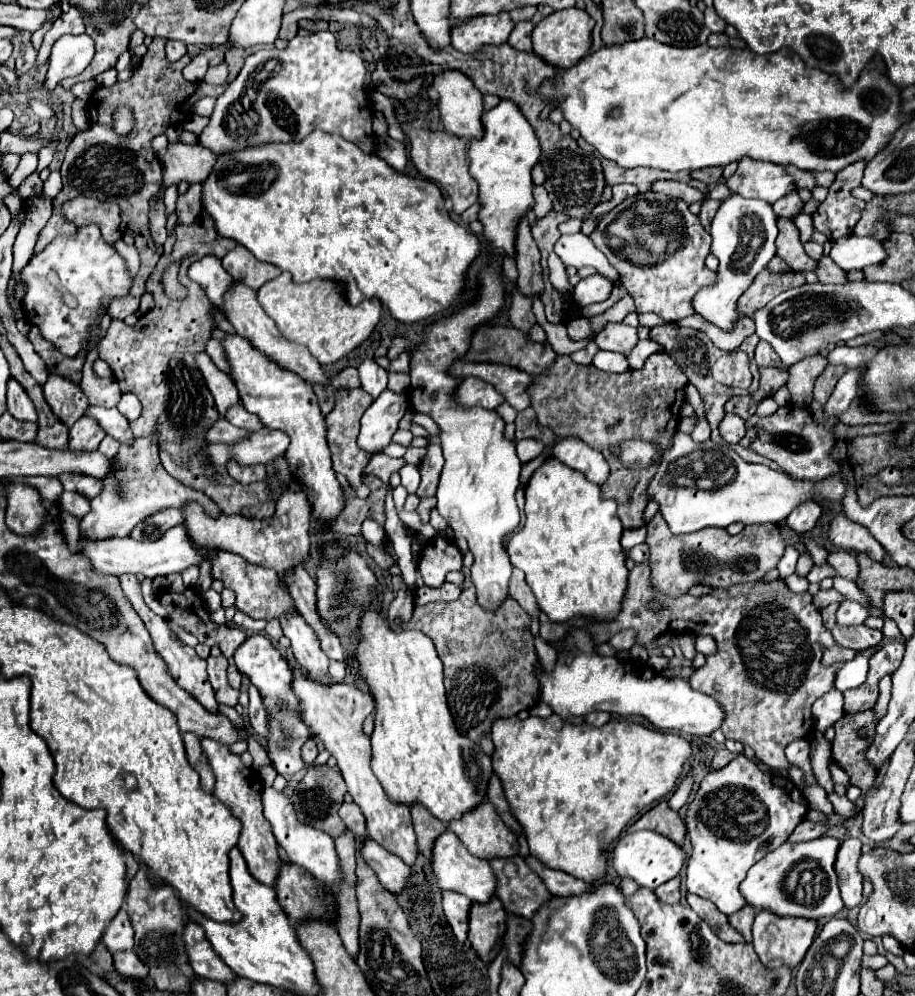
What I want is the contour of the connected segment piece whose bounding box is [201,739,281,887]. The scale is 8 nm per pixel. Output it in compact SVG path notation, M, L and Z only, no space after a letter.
M201 739L201 747L207 753L209 765L213 767L213 773L217 777L213 795L217 799L221 799L231 809L231 813L243 823L243 831L241 831L241 837L239 837L237 847L241 849L241 853L243 853L243 857L247 861L249 873L259 883L269 885L269 887L275 887L275 877L279 877L281 857L279 857L277 841L275 841L275 837L271 833L269 821L263 817L263 805L261 805L263 785L261 785L259 773L255 769L251 769L251 767L245 767L243 761L241 761L241 757L235 755L235 753L231 753L229 747L223 745L223 743L219 743L219 741Z

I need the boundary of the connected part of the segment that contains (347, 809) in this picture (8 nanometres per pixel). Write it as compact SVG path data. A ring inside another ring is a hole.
M343 803L341 809L339 809L339 817L343 819L343 823L347 825L347 829L351 833L361 835L361 837L367 835L367 831L365 831L365 817L363 817L361 809L355 803Z

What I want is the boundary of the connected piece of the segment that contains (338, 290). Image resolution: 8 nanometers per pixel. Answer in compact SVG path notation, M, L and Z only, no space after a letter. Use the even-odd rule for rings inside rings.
M281 273L277 279L265 283L257 295L263 311L275 319L279 331L289 341L305 345L321 365L331 365L359 347L375 329L383 311L379 301L347 305L347 297L343 297L343 285L335 285L335 281L315 279L303 285L295 285L291 281L291 273Z

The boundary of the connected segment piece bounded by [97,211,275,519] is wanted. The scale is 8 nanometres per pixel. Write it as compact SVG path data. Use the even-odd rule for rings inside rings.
M201 211L201 215L193 225L187 227L177 225L175 233L177 233L177 243L171 255L163 255L147 279L147 291L155 297L155 309L139 317L137 325L133 327L125 325L121 319L111 319L109 331L97 345L97 351L99 357L111 365L121 391L137 395L139 401L143 403L141 417L131 421L133 433L139 437L147 437L155 429L159 429L161 463L171 477L175 477L177 481L181 481L191 489L203 491L227 515L231 513L245 517L257 515L260 519L261 507L264 507L264 518L268 518L274 514L275 501L267 497L265 481L243 487L241 483L235 483L227 475L227 469L213 467L205 463L203 457L199 457L199 449L207 445L205 431L219 419L219 413L215 409L213 395L207 389L207 383L203 381L203 375L197 369L195 353L205 351L205 341L211 339L215 321L205 291L197 283L189 281L187 267L205 255L215 255L217 259L221 259L237 243L217 235L213 227L213 219L205 211ZM185 253L191 253L191 257L181 263L181 283L189 289L189 297L185 301L173 301L167 299L161 289L161 273L165 265L169 265L171 261L179 259Z

